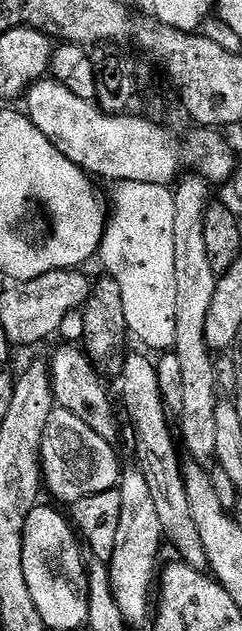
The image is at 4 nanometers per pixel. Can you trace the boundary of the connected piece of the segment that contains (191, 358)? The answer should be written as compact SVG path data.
M201 177L193 178L183 178L173 188L174 204L176 205L176 229L174 230L174 244L176 245L176 341L172 351L180 359L184 388L184 409L180 414L180 420L182 420L181 442L184 447L184 442L186 442L186 447L190 450L189 458L191 460L207 461L206 459L208 459L210 461L214 459L214 450L216 449L216 405L220 399L218 375L214 372L213 361L210 360L212 358L210 346L206 344L206 322L208 321L208 309L212 309L212 293L216 293L219 276L215 275L212 265L208 265L208 245L204 245L204 217L207 207L212 202L212 196L210 196L212 187Z

